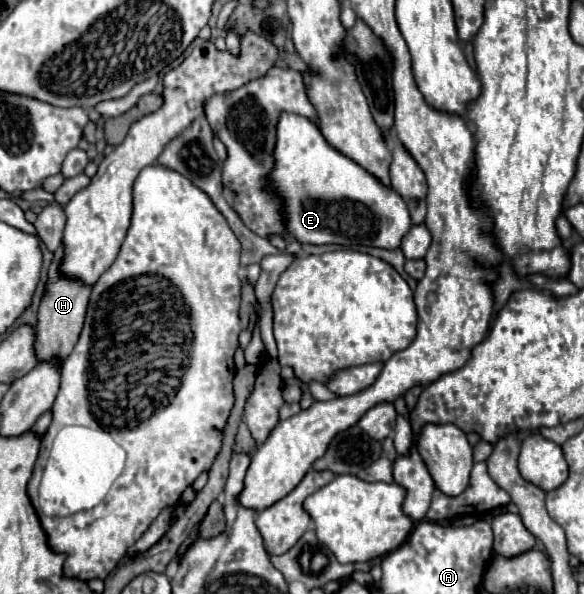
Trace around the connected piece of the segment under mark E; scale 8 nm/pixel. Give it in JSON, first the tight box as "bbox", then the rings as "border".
{"bbox":[271,115,411,251],"border":[[[281,115],[271,187],[285,197],[287,231],[301,243],[365,245],[393,251],[399,249],[403,235],[411,229],[409,209],[401,195],[381,185],[355,161],[335,151],[325,141],[319,127],[301,115]]]}

